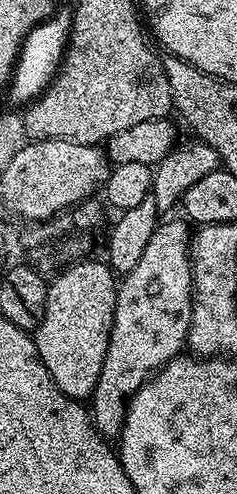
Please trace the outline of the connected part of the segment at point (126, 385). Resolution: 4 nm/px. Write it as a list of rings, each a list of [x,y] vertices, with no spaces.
[[[175,219],[169,220],[168,223],[167,220],[160,222],[159,227],[153,233],[153,237],[149,237],[149,246],[145,249],[141,262],[128,275],[122,276],[115,292],[115,312],[113,313],[109,345],[105,353],[105,365],[101,365],[101,377],[97,381],[95,392],[91,394],[89,400],[89,414],[95,428],[108,441],[118,440],[125,421],[127,404],[135,396],[137,389],[145,386],[147,380],[156,371],[162,369],[170,359],[176,359],[184,350],[187,342],[193,298],[191,285],[193,231],[186,222],[183,223],[178,223]]]

